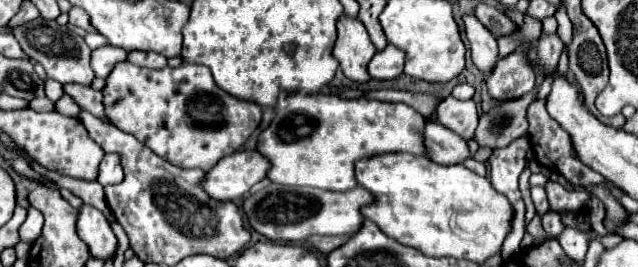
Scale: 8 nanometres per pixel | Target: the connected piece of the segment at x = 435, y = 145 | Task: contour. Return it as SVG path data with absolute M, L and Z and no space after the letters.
M427 121L423 135L427 145L427 157L433 159L435 163L455 165L455 163L463 163L469 157L467 141L439 123Z

